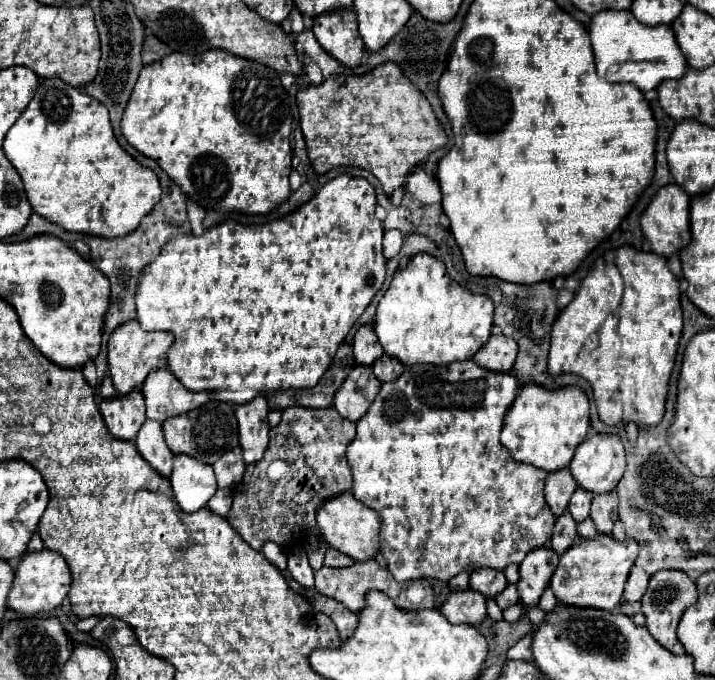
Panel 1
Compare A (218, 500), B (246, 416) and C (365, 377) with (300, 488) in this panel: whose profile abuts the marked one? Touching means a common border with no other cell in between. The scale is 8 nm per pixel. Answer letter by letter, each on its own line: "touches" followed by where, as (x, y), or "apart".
A: touches (231, 503)
B: touches (264, 451)
C: touches (342, 416)

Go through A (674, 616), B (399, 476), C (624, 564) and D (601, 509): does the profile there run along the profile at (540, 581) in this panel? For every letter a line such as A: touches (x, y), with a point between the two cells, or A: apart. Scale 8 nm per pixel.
A: apart
B: touches (533, 550)
C: touches (554, 570)
D: apart

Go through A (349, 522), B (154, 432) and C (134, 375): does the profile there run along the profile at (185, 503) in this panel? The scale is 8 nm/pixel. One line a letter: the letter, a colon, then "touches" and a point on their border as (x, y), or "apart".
A: apart
B: touches (171, 466)
C: apart

